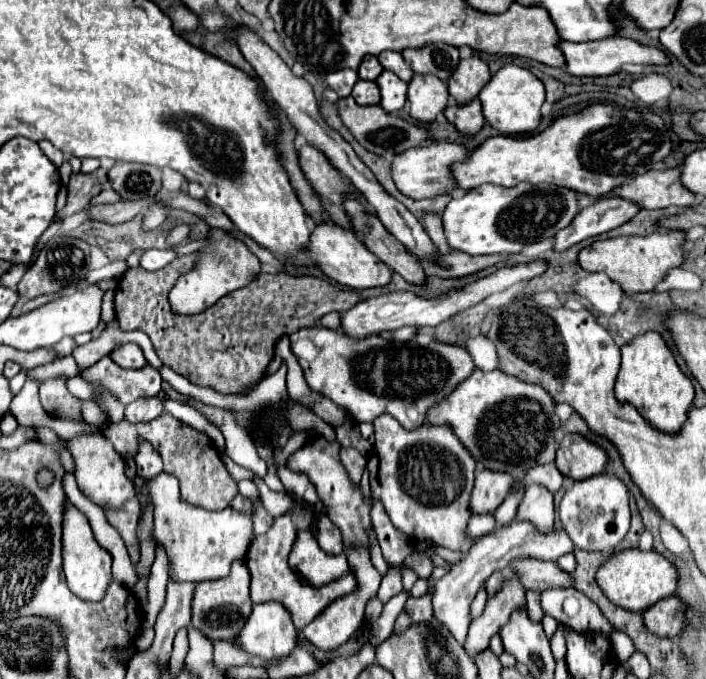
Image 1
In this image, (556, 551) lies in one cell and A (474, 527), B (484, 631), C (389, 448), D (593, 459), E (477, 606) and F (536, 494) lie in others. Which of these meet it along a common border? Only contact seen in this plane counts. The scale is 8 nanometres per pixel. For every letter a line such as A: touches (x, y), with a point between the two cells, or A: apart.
A: touches (484, 535)
B: touches (467, 632)
C: touches (469, 548)
D: apart
E: touches (473, 599)
F: touches (533, 527)

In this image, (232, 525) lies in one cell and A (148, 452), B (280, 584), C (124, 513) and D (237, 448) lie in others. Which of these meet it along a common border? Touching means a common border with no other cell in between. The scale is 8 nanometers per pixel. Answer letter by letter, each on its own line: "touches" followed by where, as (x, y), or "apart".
A: touches (155, 475)
B: touches (246, 551)
C: touches (138, 504)
D: apart

